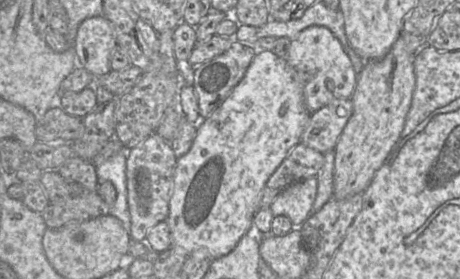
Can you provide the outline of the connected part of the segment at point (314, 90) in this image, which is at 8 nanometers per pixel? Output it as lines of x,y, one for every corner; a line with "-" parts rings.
309,26
290,42
287,62
301,76
304,104
310,114
334,99
351,98
358,75
341,42
330,29
324,26

